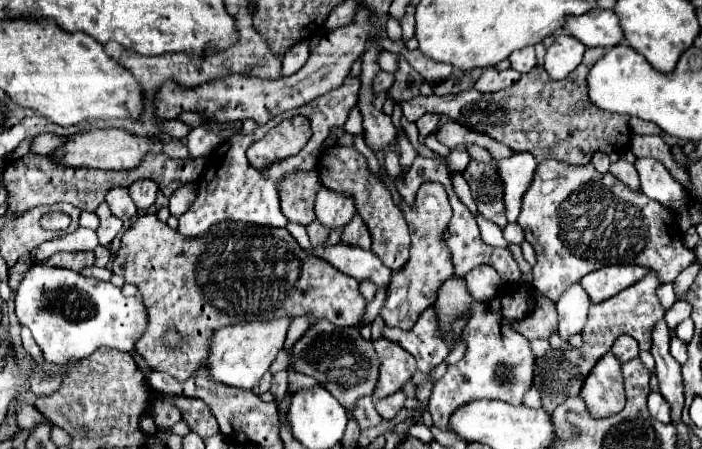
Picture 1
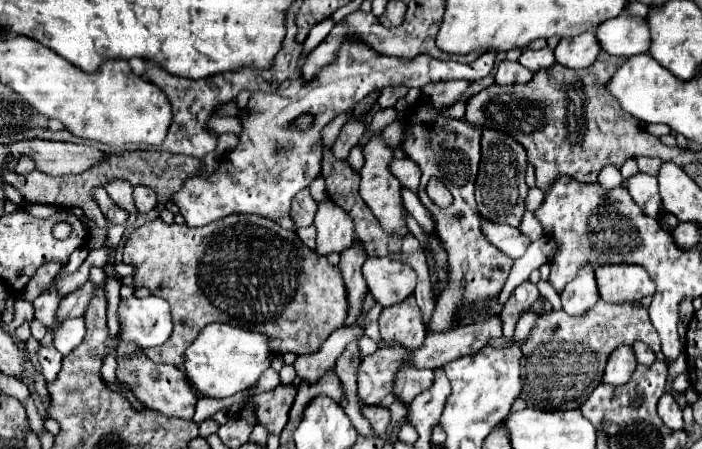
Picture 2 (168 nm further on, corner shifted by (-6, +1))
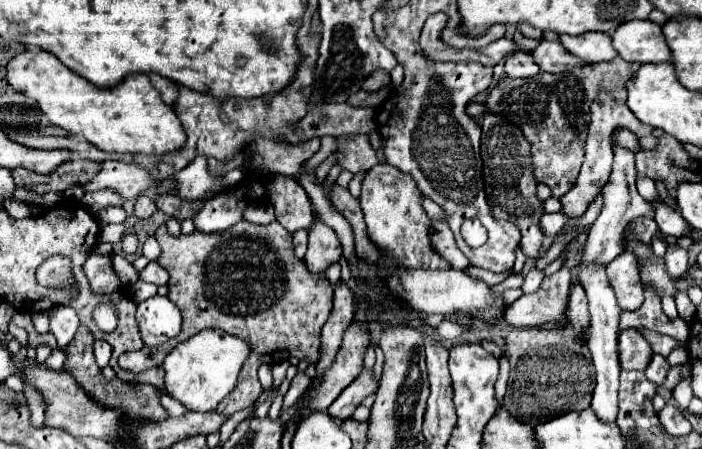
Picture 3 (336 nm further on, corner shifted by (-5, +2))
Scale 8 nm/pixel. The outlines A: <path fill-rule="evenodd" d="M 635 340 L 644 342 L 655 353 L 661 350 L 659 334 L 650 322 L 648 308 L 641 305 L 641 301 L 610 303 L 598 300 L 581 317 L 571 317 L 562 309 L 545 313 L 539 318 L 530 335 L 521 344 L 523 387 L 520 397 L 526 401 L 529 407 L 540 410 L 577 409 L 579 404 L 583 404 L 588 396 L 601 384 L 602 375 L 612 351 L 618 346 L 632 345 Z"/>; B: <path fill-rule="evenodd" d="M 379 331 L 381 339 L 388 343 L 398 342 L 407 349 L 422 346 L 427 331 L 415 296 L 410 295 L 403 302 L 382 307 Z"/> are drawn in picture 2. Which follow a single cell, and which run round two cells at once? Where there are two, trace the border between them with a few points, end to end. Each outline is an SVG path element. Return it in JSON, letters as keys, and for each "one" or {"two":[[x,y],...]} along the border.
{"A":"one","B":"one"}

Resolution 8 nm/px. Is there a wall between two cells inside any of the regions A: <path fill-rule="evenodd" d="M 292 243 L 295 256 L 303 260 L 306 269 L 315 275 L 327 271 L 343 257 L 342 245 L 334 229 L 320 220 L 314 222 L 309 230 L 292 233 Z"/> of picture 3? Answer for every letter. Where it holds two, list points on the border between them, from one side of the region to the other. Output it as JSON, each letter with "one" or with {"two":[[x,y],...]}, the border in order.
{"A":{"two":[[308,230],[307,247],[303,259]]}}

